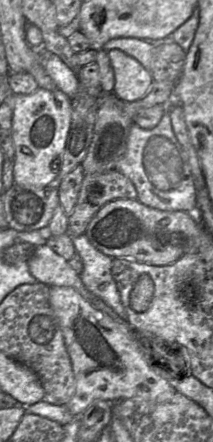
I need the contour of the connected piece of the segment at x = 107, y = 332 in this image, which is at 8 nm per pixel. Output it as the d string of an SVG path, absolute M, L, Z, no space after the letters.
M50 286L49 303L62 330L75 378L74 394L65 405L71 414L81 416L96 400L109 402L117 402L128 398L155 400L163 393L179 393L166 379L151 368L137 340L133 337L134 331L126 327L129 326L127 321L126 324L115 322L109 316L94 308L72 287Z

